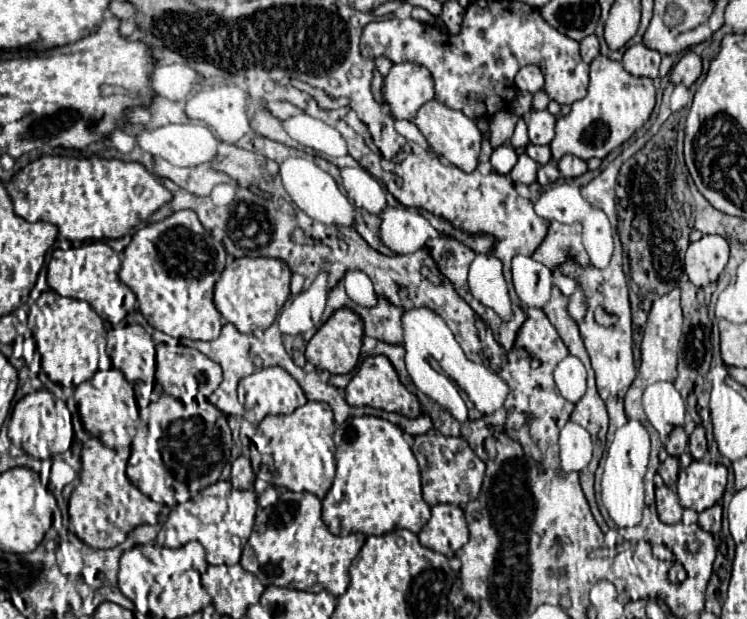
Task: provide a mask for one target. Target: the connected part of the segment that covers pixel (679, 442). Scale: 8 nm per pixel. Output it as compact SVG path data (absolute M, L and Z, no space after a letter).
M681 426L673 428L671 436L665 442L665 450L667 450L669 456L675 456L675 458L679 458L687 450L687 434L685 434L685 430Z

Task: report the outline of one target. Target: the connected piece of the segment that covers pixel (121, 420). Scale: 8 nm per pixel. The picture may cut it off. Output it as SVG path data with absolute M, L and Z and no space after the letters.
M113 368L107 372L95 372L91 380L79 384L73 397L77 412L81 414L83 426L90 438L99 438L111 450L129 448L130 457L131 443L137 432L141 414L141 408L136 403L133 384L125 380L125 376L119 370Z

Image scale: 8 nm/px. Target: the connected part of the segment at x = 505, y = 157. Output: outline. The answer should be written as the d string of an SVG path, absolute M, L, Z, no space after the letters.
M499 146L493 150L491 154L491 166L495 172L499 174L509 174L511 168L515 166L517 162L517 154L513 148L507 148L507 146Z

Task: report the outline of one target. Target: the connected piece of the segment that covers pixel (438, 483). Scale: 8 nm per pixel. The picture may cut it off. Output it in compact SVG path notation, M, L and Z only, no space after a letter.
M431 430L427 434L415 436L411 448L421 470L423 500L429 506L435 506L437 502L465 506L467 502L479 496L483 476L485 476L485 464L475 456L475 452L469 448L469 444L463 438L451 438L451 436L443 436L441 432Z

